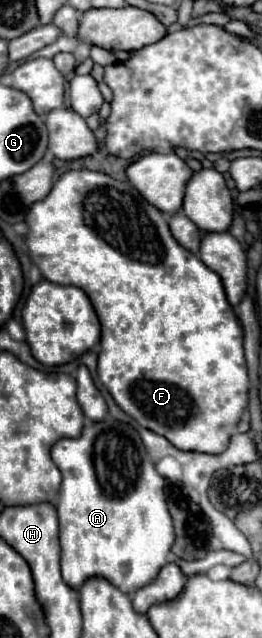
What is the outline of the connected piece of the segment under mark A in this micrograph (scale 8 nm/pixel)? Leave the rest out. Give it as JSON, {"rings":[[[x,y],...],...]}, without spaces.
{"rings":[[[106,417],[102,421],[86,421],[80,437],[60,439],[52,447],[52,461],[62,473],[58,493],[60,519],[60,547],[62,547],[62,578],[70,587],[78,589],[88,577],[106,577],[120,591],[134,593],[148,585],[162,565],[168,563],[168,553],[174,543],[172,517],[168,513],[164,485],[138,431],[122,421]]]}

